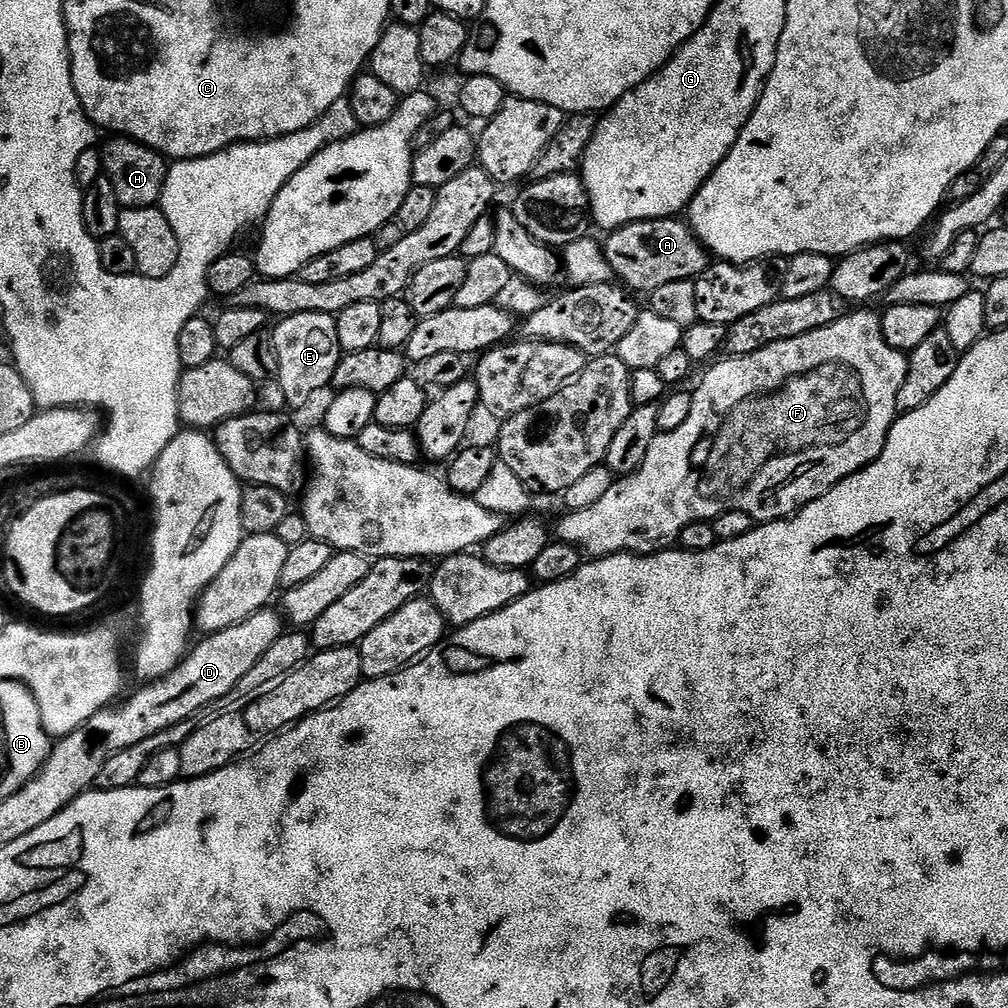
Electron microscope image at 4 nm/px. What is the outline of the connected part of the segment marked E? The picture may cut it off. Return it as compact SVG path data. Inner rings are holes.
M294 314L283 317L277 328L271 329L278 358L278 385L284 400L292 408L304 408L320 391L331 385L340 365L336 316L330 314Z

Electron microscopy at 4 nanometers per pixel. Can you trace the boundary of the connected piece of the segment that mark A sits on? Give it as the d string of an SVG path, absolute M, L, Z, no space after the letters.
M669 218L667 220L636 220L632 224L624 224L621 228L613 228L607 233L608 241L603 241L604 256L608 259L608 265L612 268L613 277L625 289L633 293L651 294L658 290L665 282L682 282L683 280L695 280L708 269L710 253L704 247L696 233L683 219Z

